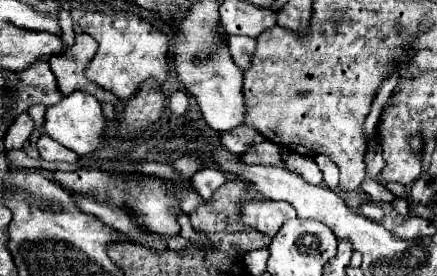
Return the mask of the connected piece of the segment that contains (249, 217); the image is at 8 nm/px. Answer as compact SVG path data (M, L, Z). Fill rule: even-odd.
M264 199L244 203L244 223L260 229L262 233L268 233L270 237L274 237L284 221L292 217L296 217L296 209L288 201Z

